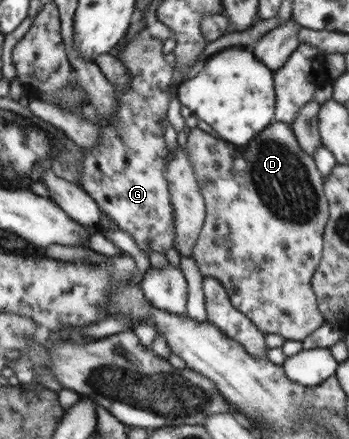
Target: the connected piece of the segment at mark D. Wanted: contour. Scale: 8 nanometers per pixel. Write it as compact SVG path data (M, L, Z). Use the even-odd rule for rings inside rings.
M274 121L274 124L268 124L268 130L262 130L262 134L256 134L256 138L252 138L252 141L248 142L248 146L240 145L240 148L236 144L202 132L198 127L188 129L187 135L186 152L188 152L188 159L192 163L196 181L200 185L200 190L205 201L204 226L200 231L199 239L195 244L193 255L191 256L199 266L200 273L204 278L210 277L218 280L222 284L222 287L227 290L232 306L235 306L242 314L250 318L260 332L280 335L284 340L304 340L309 334L312 334L312 332L326 322L322 313L319 311L317 298L311 286L312 276L321 261L323 253L322 240L324 240L325 226L328 222L328 202L323 189L323 178L317 170L313 158L302 151L294 136L293 128L285 122ZM236 158L242 158L246 162L246 166L242 170L238 170L234 166Z

